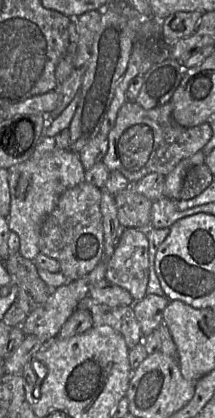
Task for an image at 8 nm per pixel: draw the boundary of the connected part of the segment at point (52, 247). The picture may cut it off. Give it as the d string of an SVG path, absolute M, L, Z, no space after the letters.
M86 181L67 189L42 224L39 250L44 255L56 259L60 263L60 272L69 280L85 276L103 259L102 190Z

